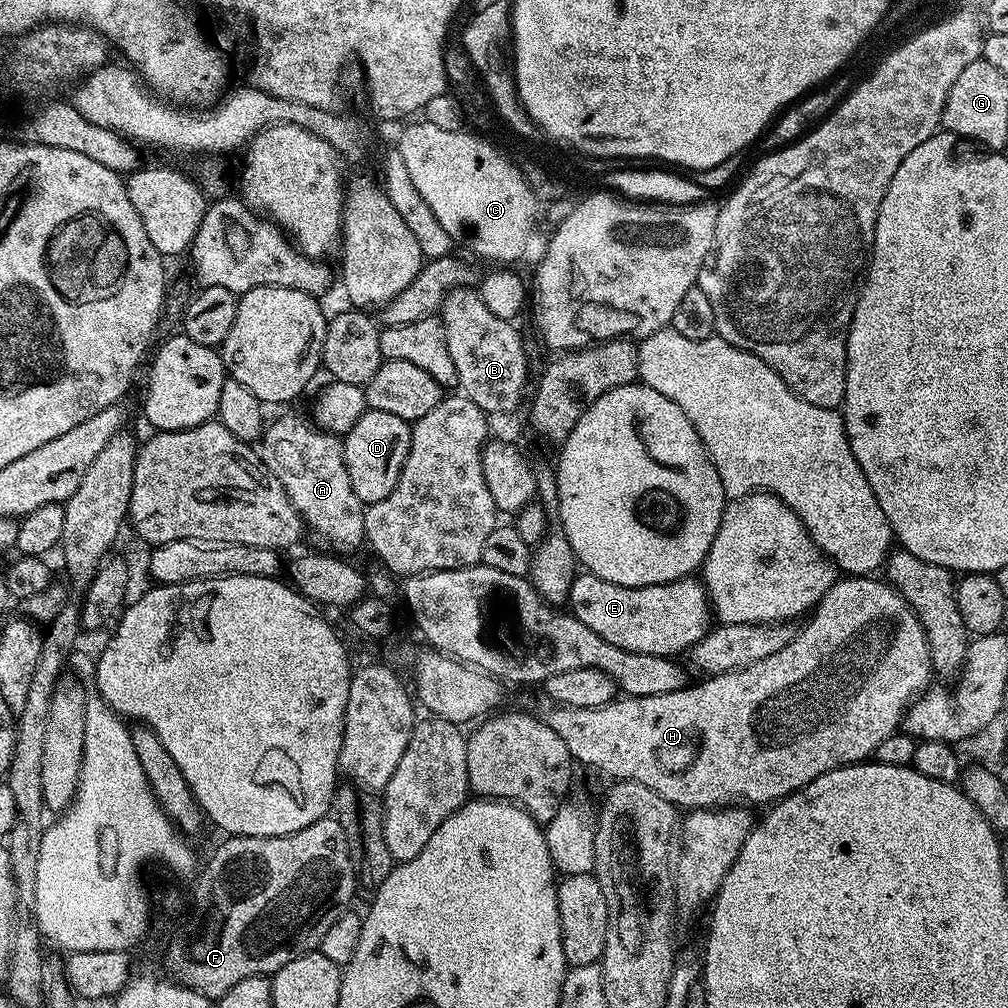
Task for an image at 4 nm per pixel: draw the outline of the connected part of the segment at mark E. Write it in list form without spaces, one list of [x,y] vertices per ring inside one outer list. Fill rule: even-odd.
[[[591,574],[577,575],[570,586],[567,607],[571,615],[582,622],[598,638],[630,650],[634,654],[658,654],[679,657],[679,652],[687,653],[710,631],[710,605],[708,592],[696,578],[675,580],[658,586],[618,586]]]

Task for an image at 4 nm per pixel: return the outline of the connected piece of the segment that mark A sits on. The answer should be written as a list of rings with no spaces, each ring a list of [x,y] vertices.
[[[280,416],[273,424],[271,421],[258,441],[258,459],[274,478],[278,478],[305,525],[332,547],[329,549],[348,554],[344,552],[352,552],[365,543],[365,505],[361,504],[358,494],[354,494],[354,486],[350,486],[341,437],[305,420],[300,416]]]

